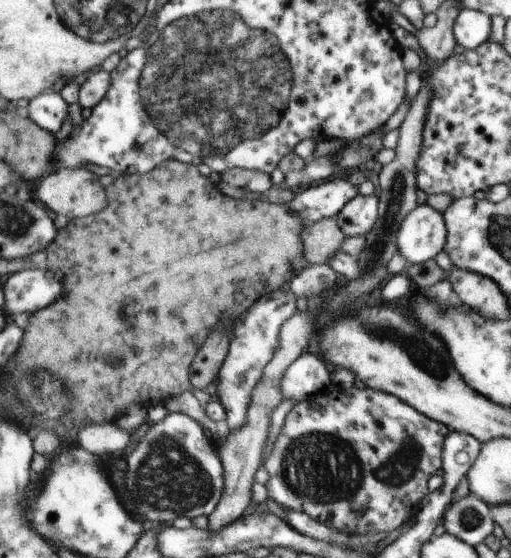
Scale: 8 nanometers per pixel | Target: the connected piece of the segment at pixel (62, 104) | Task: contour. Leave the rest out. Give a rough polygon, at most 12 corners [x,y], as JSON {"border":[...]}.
{"border":[[49,89],[29,101],[27,114],[57,134],[69,104]]}

